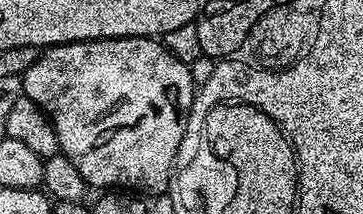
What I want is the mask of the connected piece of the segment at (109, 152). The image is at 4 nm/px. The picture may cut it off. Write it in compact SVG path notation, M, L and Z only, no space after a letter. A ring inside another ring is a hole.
M156 37L151 38L92 38L86 42L65 42L61 46L50 46L41 50L39 60L27 68L27 72L20 77L21 89L24 97L34 102L40 110L45 112L49 121L55 128L55 136L61 145L60 153L75 164L79 170L79 176L90 187L105 186L101 188L133 188L138 186L140 193L145 196L164 194L169 189L169 175L173 173L173 161L179 152L179 144L186 141L186 122L189 119L189 109L193 103L195 83L192 80L192 72L188 65L180 62L168 47Z

